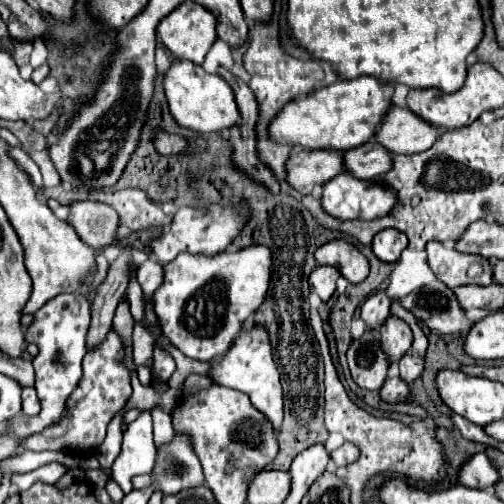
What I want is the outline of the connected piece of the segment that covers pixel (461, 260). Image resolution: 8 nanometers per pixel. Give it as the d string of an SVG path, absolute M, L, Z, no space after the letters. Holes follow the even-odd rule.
M441 242L427 244L427 262L429 262L429 268L433 270L433 274L449 288L457 288L463 284L487 286L493 282L488 259L474 254L461 254L457 250L447 250ZM474 263L483 266L483 274L479 278L467 276L467 268Z

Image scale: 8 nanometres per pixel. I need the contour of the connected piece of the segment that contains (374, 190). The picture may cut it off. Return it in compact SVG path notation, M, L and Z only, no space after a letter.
M341 172L323 184L323 210L339 220L375 220L387 214L395 204L395 192L381 186L355 180Z

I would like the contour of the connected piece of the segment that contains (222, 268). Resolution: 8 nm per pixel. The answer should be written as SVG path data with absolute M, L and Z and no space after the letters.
M265 246L221 252L213 258L179 254L163 266L163 284L153 302L163 334L189 358L209 362L227 352L245 320L263 304L271 276L271 252Z

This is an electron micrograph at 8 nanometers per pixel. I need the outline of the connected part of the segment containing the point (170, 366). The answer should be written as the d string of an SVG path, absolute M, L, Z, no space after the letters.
M155 344L153 370L159 374L159 378L161 378L163 382L167 382L167 380L169 380L169 376L175 372L175 362L173 362L173 358L171 358L167 352L163 352L157 344Z

